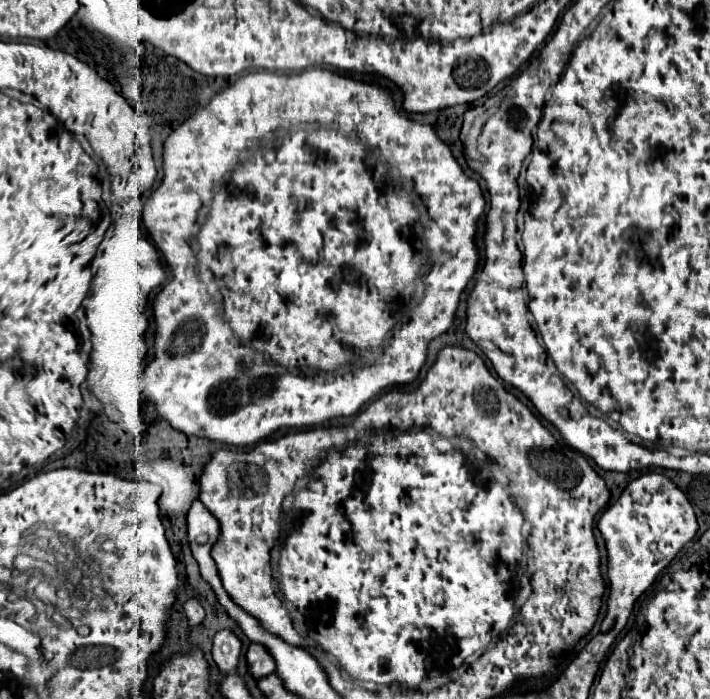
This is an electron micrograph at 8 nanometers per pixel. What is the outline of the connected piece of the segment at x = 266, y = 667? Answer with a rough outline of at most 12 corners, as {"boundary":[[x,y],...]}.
{"boundary":[[248,647],[250,675],[254,679],[270,675],[276,667],[264,647]]}

